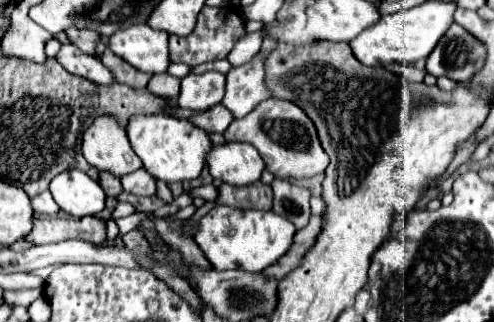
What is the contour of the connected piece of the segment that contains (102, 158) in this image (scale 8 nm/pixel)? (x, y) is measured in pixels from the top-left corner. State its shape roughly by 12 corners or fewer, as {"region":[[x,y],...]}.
{"region":[[97,116],[83,134],[83,156],[123,176],[141,168],[125,128]]}

